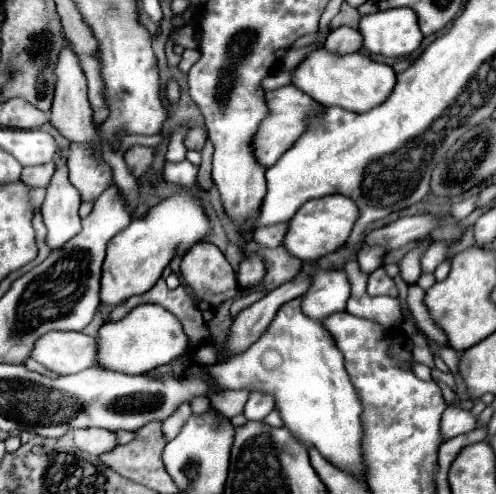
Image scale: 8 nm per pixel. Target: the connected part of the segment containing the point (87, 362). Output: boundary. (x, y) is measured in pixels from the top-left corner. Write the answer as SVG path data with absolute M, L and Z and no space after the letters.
M50 331L36 341L32 359L58 375L72 375L88 367L96 367L96 351L96 339L90 335Z

